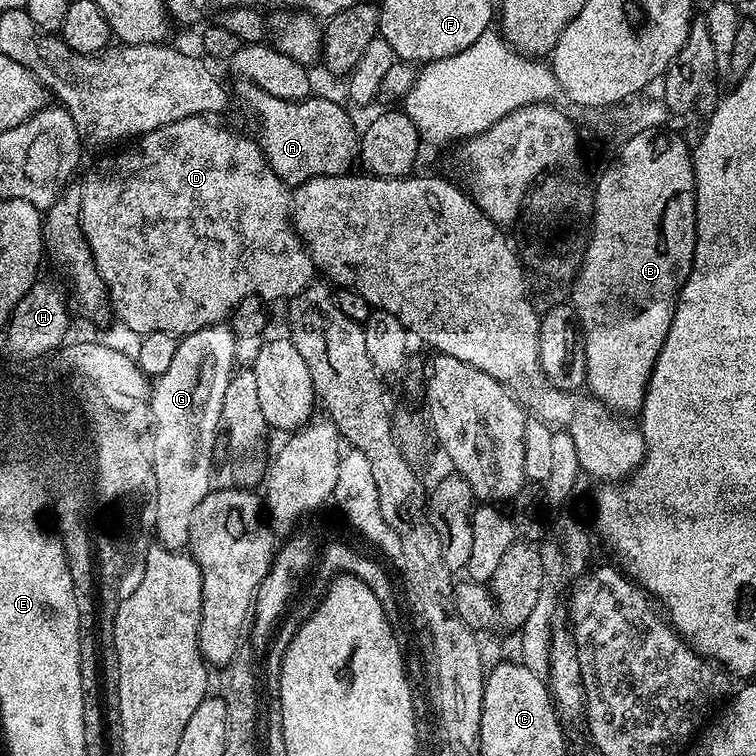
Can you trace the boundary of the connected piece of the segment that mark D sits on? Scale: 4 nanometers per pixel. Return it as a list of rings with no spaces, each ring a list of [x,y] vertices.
[[[191,116],[178,122],[170,122],[158,130],[150,130],[135,142],[119,150],[109,151],[112,152],[109,156],[102,157],[96,168],[85,174],[84,185],[79,185],[78,188],[80,225],[84,230],[88,249],[92,251],[98,274],[104,283],[111,311],[116,311],[115,319],[119,323],[130,326],[130,330],[134,330],[140,337],[155,332],[165,332],[177,338],[188,336],[191,332],[202,330],[204,327],[227,321],[232,309],[247,296],[258,296],[265,302],[287,301],[313,283],[315,276],[312,275],[317,275],[318,272],[307,248],[292,226],[289,189],[266,162],[259,143],[255,139],[247,140],[246,137],[239,136],[228,128],[219,128],[210,121],[211,119],[202,116]]]

